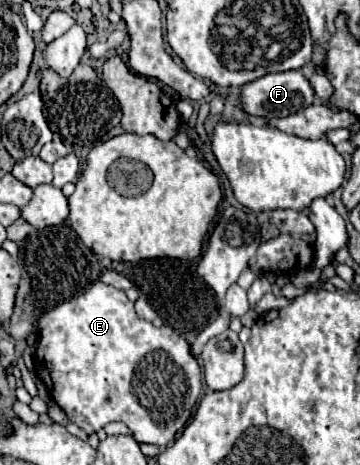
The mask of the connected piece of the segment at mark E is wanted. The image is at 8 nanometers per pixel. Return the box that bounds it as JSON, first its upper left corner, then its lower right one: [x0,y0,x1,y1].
[35,282,201,446]

